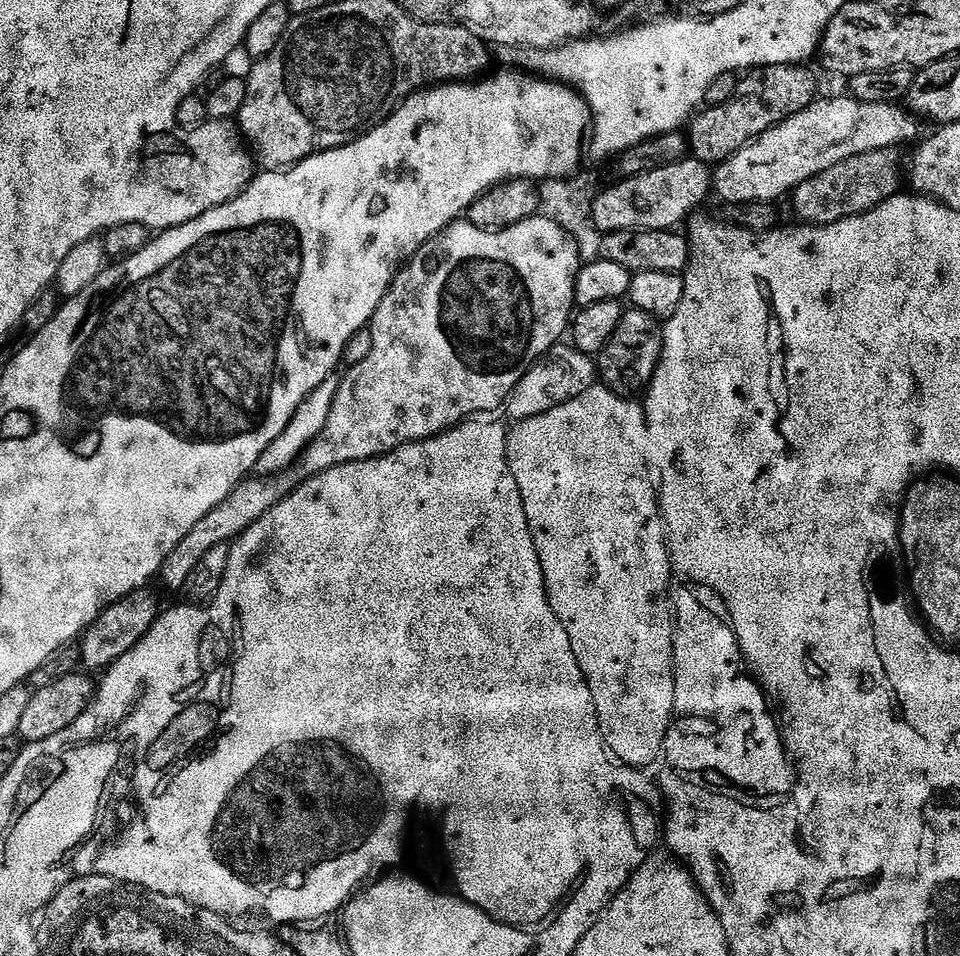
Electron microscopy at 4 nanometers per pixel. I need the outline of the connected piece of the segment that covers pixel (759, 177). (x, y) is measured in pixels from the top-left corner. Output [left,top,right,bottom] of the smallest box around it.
[714,94,915,206]

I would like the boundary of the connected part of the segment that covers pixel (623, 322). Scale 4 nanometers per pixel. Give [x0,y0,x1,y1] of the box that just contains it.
[597,308,663,399]

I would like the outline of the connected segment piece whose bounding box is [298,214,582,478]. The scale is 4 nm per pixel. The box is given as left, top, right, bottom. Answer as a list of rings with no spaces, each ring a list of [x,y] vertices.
[[[541,214],[534,215],[528,220],[518,222],[514,226],[509,228],[501,228],[499,230],[489,230],[487,228],[479,228],[473,224],[469,224],[467,219],[461,218],[456,221],[455,224],[448,225],[440,235],[435,236],[429,244],[424,244],[416,255],[411,260],[405,263],[404,267],[396,273],[396,279],[392,282],[392,287],[389,288],[388,292],[382,298],[382,302],[378,306],[378,310],[372,315],[372,323],[370,325],[370,331],[372,334],[372,349],[370,354],[367,355],[362,362],[358,362],[357,365],[349,367],[346,374],[343,373],[340,389],[338,394],[334,398],[334,406],[330,410],[330,418],[326,422],[324,432],[318,437],[317,440],[313,441],[312,444],[305,448],[304,452],[301,453],[298,459],[298,467],[300,466],[301,477],[307,478],[309,476],[316,476],[319,472],[325,472],[331,468],[337,468],[340,464],[349,464],[350,462],[358,462],[359,460],[373,460],[376,456],[387,456],[389,452],[393,452],[396,448],[401,448],[404,444],[414,444],[418,440],[431,440],[433,436],[441,436],[443,432],[448,431],[450,428],[455,428],[457,424],[463,424],[465,420],[469,418],[479,417],[480,412],[492,412],[495,408],[500,408],[508,400],[508,395],[515,390],[516,387],[521,387],[524,376],[527,372],[535,366],[536,363],[547,357],[550,349],[555,348],[557,344],[561,343],[562,337],[560,336],[569,331],[570,321],[574,316],[574,305],[576,304],[576,275],[580,273],[582,267],[582,261],[580,258],[580,251],[577,248],[577,243],[573,240],[570,233],[562,228],[558,222],[548,220],[547,217]]]

